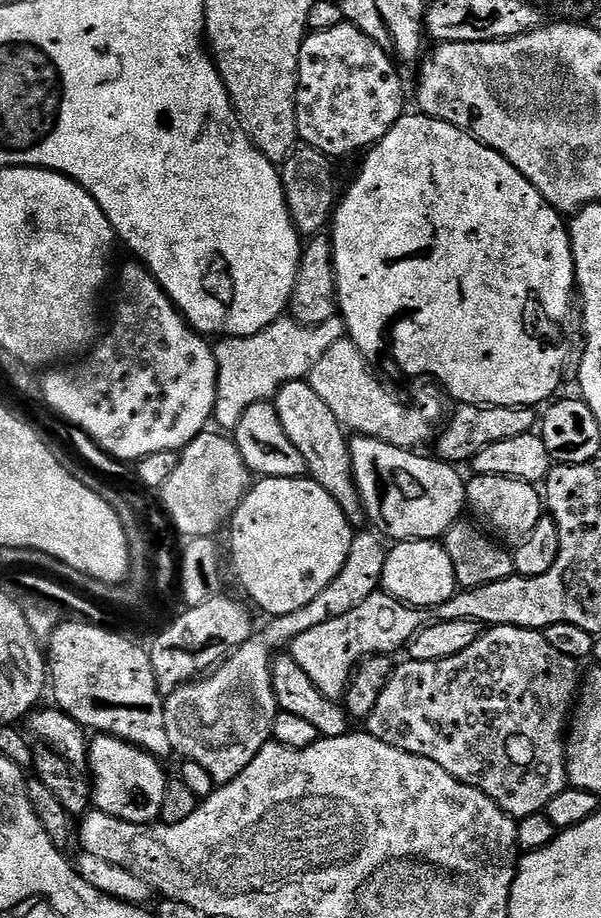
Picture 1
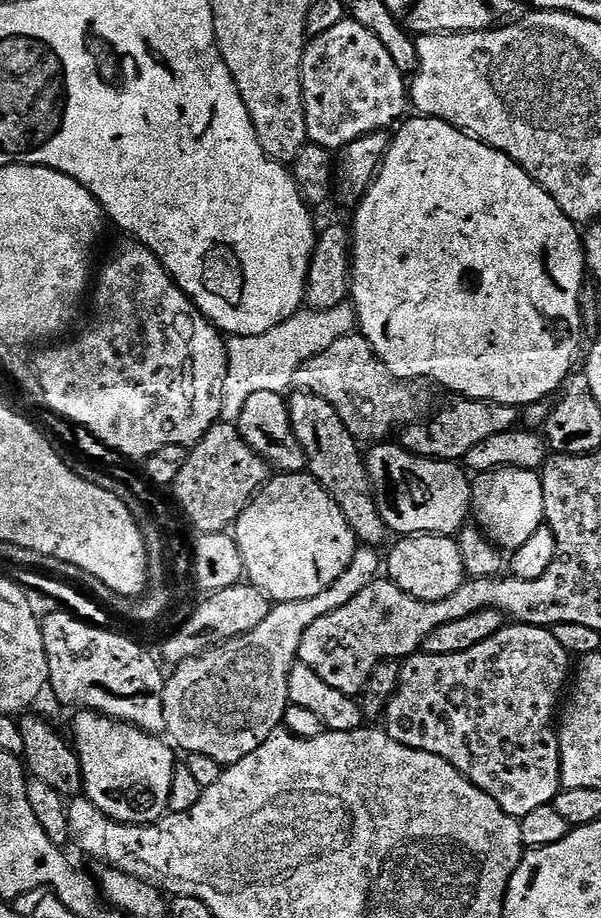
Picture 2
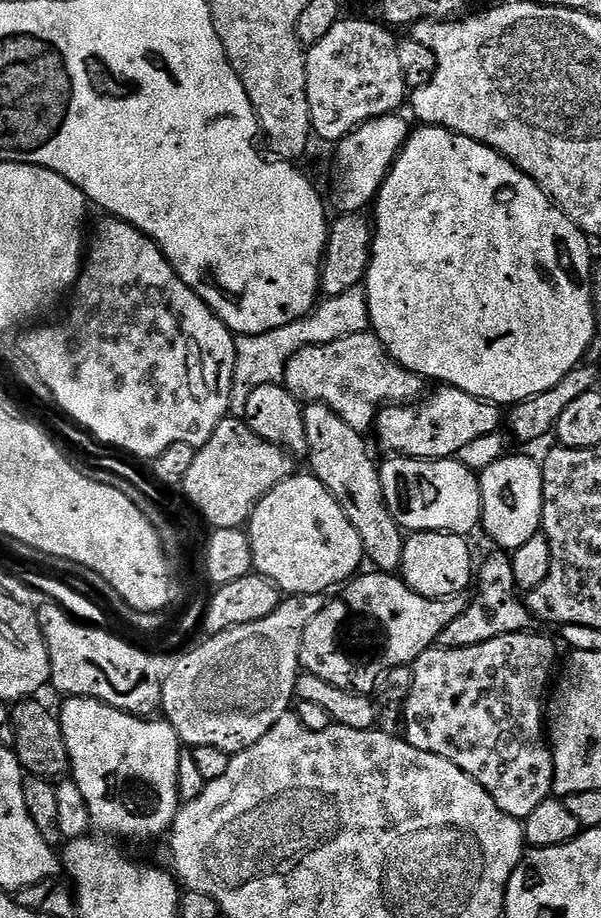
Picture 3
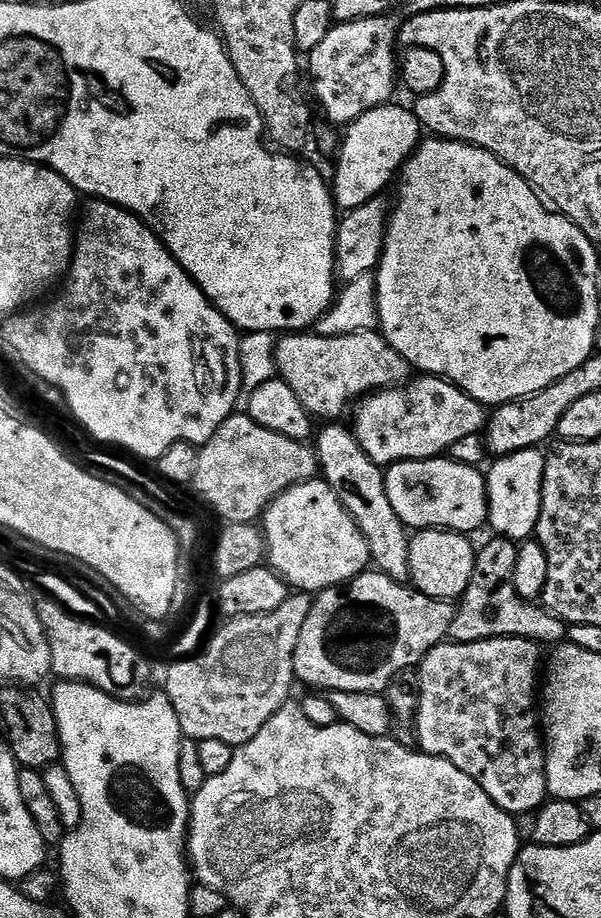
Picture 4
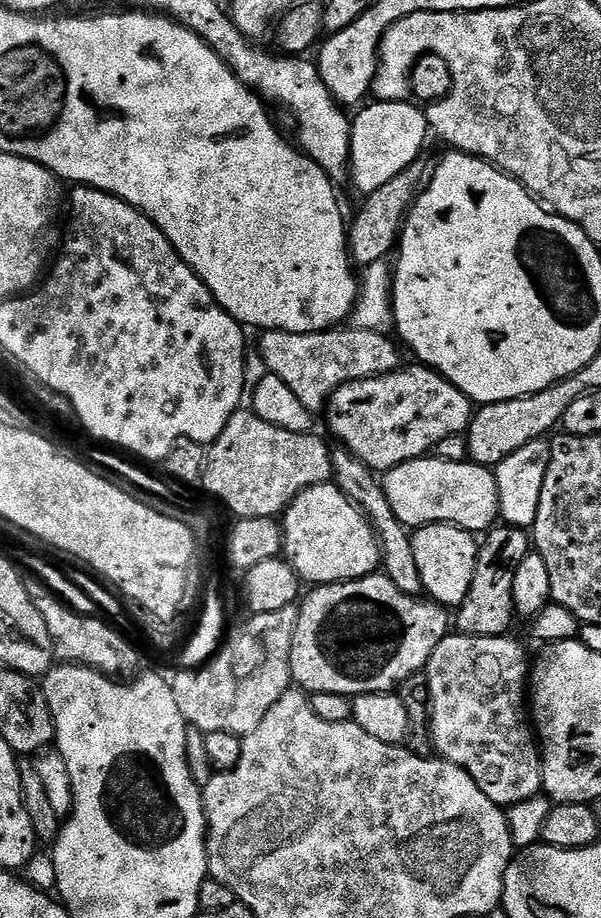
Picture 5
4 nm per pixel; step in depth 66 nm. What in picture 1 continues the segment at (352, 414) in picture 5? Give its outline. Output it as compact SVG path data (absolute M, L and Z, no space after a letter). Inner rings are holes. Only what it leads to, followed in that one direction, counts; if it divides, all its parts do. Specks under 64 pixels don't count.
M460 404L457 412L447 417L442 431L435 437L435 455L439 459L453 465L467 465L486 446L494 446L494 442L502 442L505 438L518 438L518 434L533 431L538 424L538 412L535 407L494 406L493 404Z

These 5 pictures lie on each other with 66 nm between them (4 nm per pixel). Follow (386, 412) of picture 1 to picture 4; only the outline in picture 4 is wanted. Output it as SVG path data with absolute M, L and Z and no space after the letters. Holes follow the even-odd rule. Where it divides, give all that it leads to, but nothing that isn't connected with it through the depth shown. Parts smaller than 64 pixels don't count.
M379 331L334 337L319 334L286 334L275 343L275 357L279 379L284 380L286 386L294 390L294 394L298 394L298 402L302 402L302 406L306 406L306 410L314 418L319 418L323 412L336 412L343 417L365 396L381 392L384 388L398 388L407 384L414 372L412 365L406 362L406 358L402 358L402 354L398 354L398 350L394 350L384 341Z

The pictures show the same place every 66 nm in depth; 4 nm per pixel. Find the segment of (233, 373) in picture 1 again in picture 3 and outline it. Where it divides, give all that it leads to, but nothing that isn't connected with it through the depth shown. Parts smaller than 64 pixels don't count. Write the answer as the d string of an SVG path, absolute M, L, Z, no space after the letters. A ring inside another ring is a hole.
M361 287L346 290L342 295L325 297L302 319L260 335L239 335L236 339L234 379L229 415L242 418L246 401L258 386L277 384L284 376L288 360L306 345L326 345L330 342L369 331L368 298Z

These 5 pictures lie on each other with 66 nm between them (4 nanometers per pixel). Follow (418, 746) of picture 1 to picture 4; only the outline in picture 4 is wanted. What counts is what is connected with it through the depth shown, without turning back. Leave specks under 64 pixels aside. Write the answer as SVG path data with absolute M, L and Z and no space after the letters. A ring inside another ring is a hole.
M517 636L494 638L482 642L466 642L465 644L445 642L431 648L418 665L420 699L416 705L414 729L416 728L416 736L420 739L419 751L428 756L440 756L443 760L449 760L451 764L458 766L458 770L462 770L462 774L470 774L470 778L474 778L474 782L478 782L478 786L482 786L482 790L503 812L513 814L519 814L519 812L535 813L549 799L546 762L544 761L546 744L542 739L541 729L538 727L538 677L542 672L540 652L542 652L541 645L537 644L536 641Z

